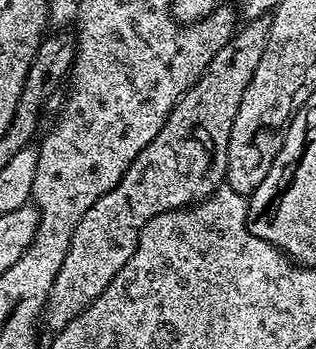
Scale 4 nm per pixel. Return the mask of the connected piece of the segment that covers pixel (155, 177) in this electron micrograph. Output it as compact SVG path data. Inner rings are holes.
M270 20L247 21L236 32L209 63L199 80L173 107L169 119L157 131L157 135L137 155L137 159L125 171L125 175L105 195L101 195L81 215L77 231L65 263L53 279L53 287L43 309L42 324L58 331L68 325L85 307L89 307L113 283L117 271L129 263L139 242L139 233L154 217L174 209L185 209L189 205L210 197L224 184L227 175L227 152L229 135L233 131L233 119L237 119L237 107L241 107L241 95L265 55Z

